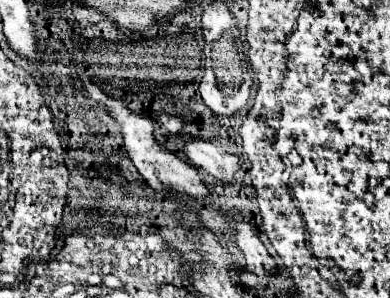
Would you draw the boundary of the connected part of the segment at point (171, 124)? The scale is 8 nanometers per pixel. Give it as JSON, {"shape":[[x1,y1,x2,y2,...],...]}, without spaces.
{"shape":[[161,113,161,115,157,117,157,121,159,121,159,125,161,125,169,135,179,135,179,133,183,131,183,121,181,121,179,117,171,117,171,115,167,115,167,113]]}

